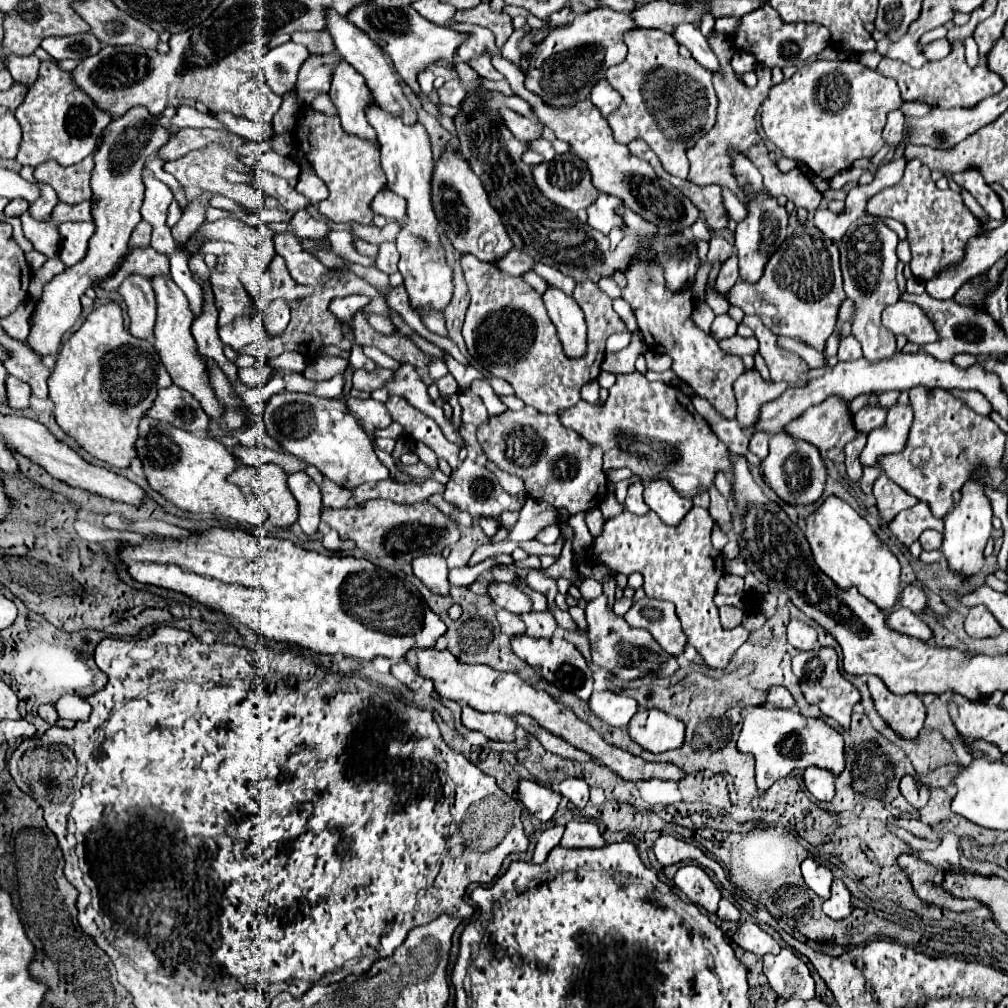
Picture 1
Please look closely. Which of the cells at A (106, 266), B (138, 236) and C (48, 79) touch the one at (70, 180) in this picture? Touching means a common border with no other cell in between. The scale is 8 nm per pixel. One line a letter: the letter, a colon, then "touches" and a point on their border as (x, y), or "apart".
A: touches (91, 176)
B: apart
C: touches (62, 164)

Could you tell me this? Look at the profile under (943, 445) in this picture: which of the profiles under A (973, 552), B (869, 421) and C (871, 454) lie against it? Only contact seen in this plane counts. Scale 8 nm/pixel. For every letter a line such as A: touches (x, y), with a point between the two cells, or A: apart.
A: touches (971, 473)
B: apart
C: touches (907, 436)

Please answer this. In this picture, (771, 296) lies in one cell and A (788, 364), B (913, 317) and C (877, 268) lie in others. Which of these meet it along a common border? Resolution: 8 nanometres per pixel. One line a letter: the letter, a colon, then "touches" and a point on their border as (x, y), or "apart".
A: touches (757, 316)
B: apart
C: touches (840, 271)

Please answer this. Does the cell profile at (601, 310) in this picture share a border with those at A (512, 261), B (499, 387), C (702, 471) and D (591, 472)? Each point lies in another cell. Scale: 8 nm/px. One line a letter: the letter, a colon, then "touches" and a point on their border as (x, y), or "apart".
A: touches (505, 272)
B: touches (503, 378)
C: touches (569, 407)
D: touches (539, 410)

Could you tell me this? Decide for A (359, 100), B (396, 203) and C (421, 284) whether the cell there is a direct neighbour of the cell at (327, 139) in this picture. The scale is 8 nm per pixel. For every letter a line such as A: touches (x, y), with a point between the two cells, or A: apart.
A: touches (353, 133)
B: touches (373, 199)
C: touches (380, 162)

